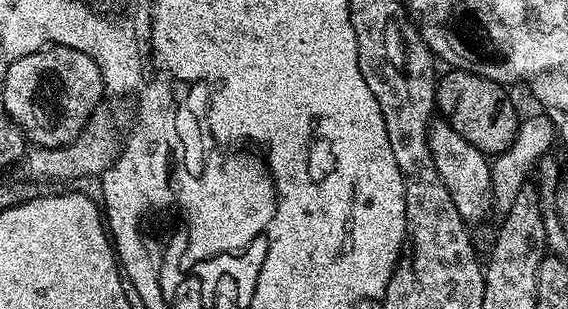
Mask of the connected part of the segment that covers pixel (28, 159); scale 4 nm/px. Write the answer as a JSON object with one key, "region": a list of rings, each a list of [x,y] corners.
{"region":[[[105,98],[94,109],[88,118],[88,124],[73,143],[65,147],[38,147],[33,146],[22,160],[22,168],[29,180],[36,179],[64,179],[67,175],[90,175],[86,177],[103,176],[104,170],[120,156],[119,148],[123,146],[128,132],[134,126],[134,107],[127,98]]]}

